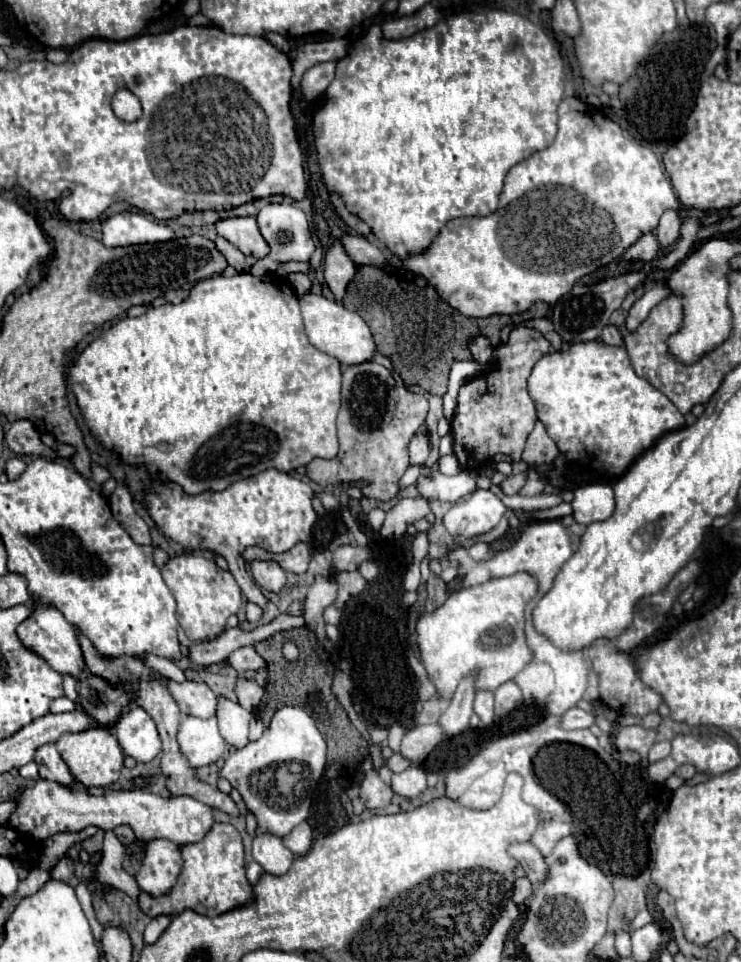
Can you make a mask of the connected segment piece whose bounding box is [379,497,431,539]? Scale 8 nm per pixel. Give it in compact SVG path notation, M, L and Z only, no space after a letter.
M415 497L415 499L399 499L395 503L395 507L387 513L385 523L379 531L379 535L383 539L397 539L401 537L407 527L419 519L423 519L427 513L431 511L429 501L423 497Z

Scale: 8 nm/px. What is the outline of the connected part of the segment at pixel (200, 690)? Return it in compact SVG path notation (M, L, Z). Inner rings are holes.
M167 679L167 687L169 687L169 693L173 695L175 703L179 705L179 709L185 715L195 715L201 719L215 715L217 697L205 681L185 679L183 683L177 683L177 681Z

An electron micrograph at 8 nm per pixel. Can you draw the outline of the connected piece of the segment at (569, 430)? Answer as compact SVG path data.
M597 341L571 345L569 351L551 351L545 355L533 367L529 377L529 393L535 401L539 421L545 425L559 451L565 453L567 459L585 461L607 475L623 475L627 467L655 443L657 437L685 425L685 419L675 405L671 405L663 393L651 387L647 379L635 375L625 347L613 347Z

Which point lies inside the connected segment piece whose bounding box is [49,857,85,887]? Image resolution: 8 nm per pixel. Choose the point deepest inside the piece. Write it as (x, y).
(63, 870)

